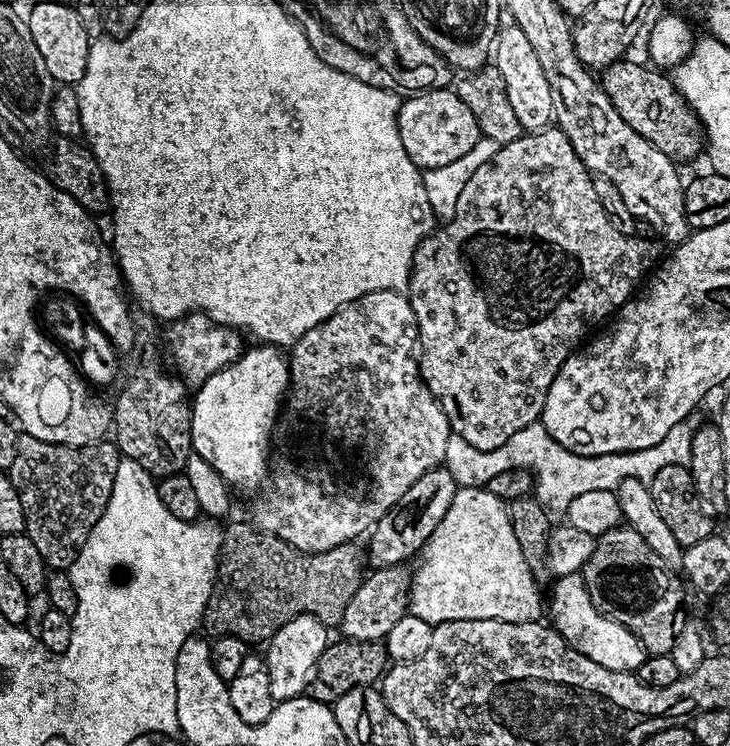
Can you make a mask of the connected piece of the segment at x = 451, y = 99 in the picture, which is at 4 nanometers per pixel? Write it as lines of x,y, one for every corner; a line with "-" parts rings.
447,87
433,88
407,97
396,113
396,129
406,154
417,168
447,166
466,154
480,139
480,127
470,110

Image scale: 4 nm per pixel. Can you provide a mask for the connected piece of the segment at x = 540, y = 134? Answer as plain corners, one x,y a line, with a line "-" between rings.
559,127
538,128
531,134
521,134
514,142
499,145
496,153
484,165
478,166
478,170
466,181
460,197
457,198
456,212
451,219
441,223
441,228
439,225
416,245
416,252
412,255
412,267
408,273
406,295
408,305
412,308
415,331
420,331
418,348
419,351
420,348
424,351
418,356
420,379
446,414
449,429
478,450
497,448
510,438
510,434
518,434
518,430
539,421
540,413
544,411
544,395
548,393
548,387
554,382
566,357
572,355
577,345
585,339
584,331
595,320
608,315
611,317
629,303
642,277
657,263
656,255
660,252
660,244
655,239
647,240
642,234
620,234
610,226
606,212
602,210
594,192
593,179
593,173
579,160
566,134

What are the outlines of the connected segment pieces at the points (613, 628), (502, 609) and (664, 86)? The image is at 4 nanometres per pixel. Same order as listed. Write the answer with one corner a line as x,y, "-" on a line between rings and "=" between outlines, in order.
573,574
562,576
555,581
552,588
552,597
547,597
546,612
552,615
551,627
555,628
557,636
561,636
574,650
578,650
590,662
598,662
606,670
614,674
631,672
635,674
638,666
642,666
646,655
640,639
626,626
609,616
603,616
590,602
590,594
584,585
583,575
=
457,487
444,517
428,536
416,562
416,572
414,568
410,576
408,606
411,615
422,618
430,625
451,620
501,620
521,624
539,617
539,612
542,612
542,596
540,600
536,584
532,581
532,572
528,569
529,561
510,530
505,501
488,493
485,487
=
629,58
615,60
602,72
602,89
614,110
647,142
653,144
672,161
692,160
706,148
704,125
693,105
685,102
683,91
667,80
663,71
647,63
635,64

